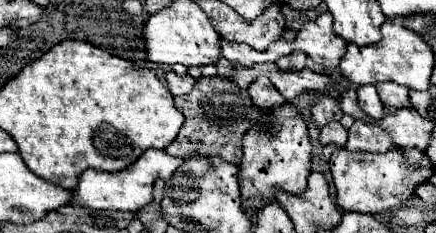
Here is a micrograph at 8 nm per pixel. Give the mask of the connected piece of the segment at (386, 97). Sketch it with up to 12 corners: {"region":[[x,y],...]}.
{"region":[[379,84],[379,98],[391,108],[409,108],[409,88]]}

